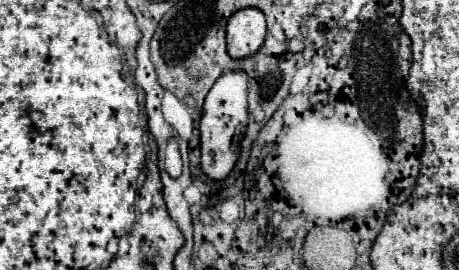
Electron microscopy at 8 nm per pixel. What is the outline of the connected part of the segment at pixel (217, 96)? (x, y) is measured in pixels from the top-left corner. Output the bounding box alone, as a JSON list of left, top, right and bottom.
[200,73,248,181]

